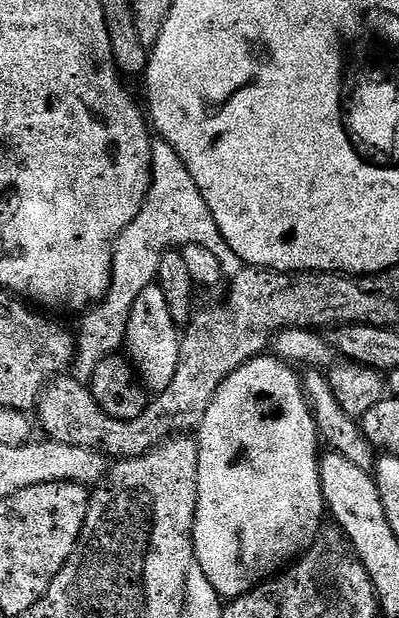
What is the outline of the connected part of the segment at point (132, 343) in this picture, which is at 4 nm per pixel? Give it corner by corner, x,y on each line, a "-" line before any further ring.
158,283
149,284
135,300
128,316
125,352
138,374
142,385
153,394
162,392
175,378
175,369
181,353
179,326
171,318
166,295

